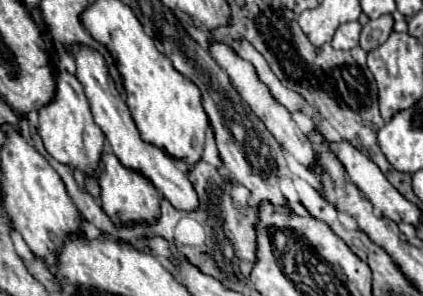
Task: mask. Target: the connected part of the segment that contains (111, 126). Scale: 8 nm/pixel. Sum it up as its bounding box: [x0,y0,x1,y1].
[71,46,199,210]

